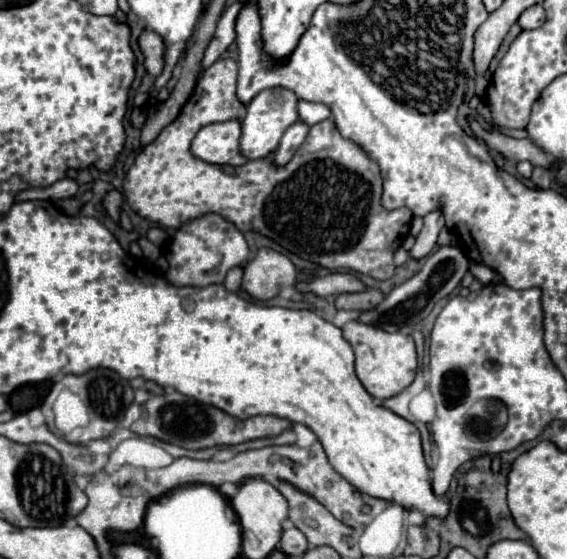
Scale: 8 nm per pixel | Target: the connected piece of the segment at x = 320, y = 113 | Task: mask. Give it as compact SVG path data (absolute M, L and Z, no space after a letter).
M299 99L299 103L297 103L297 111L299 111L299 119L303 123L307 123L309 127L313 127L315 123L331 117L331 111L329 111L327 105L311 103L311 101L303 101L303 99Z

